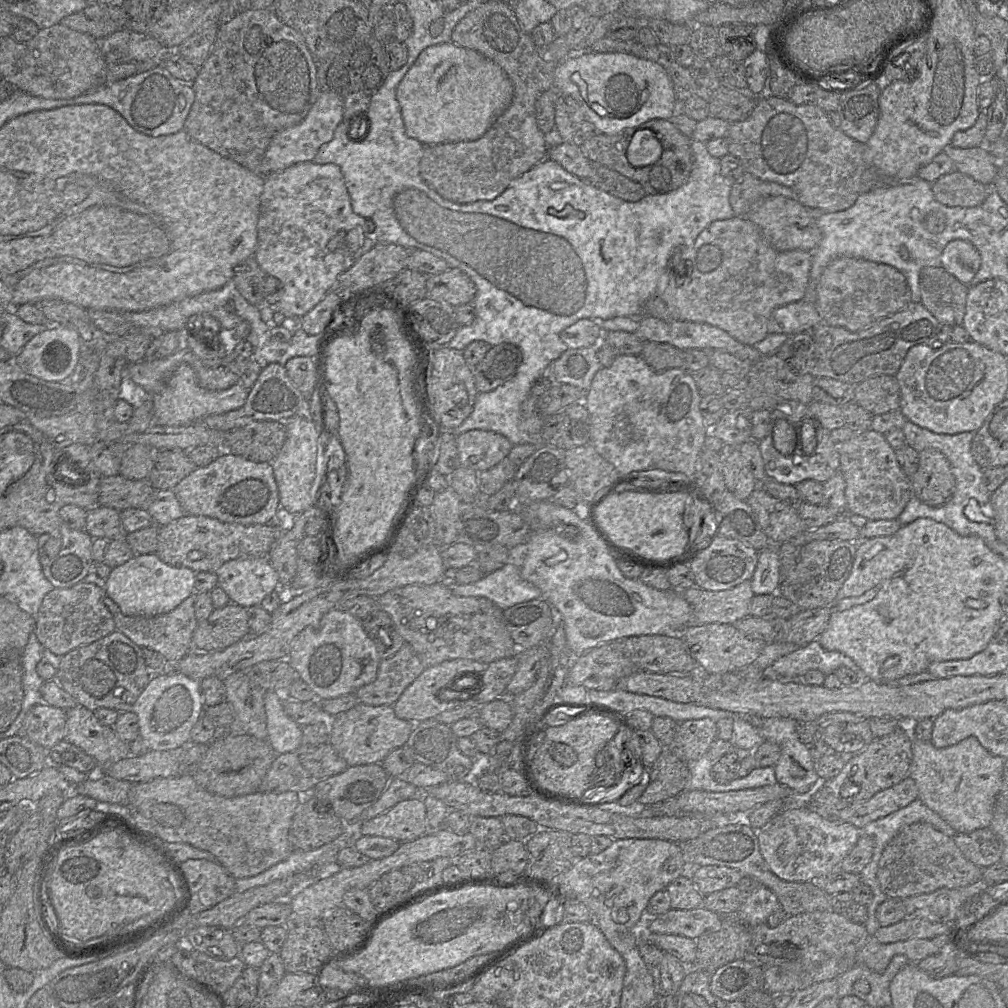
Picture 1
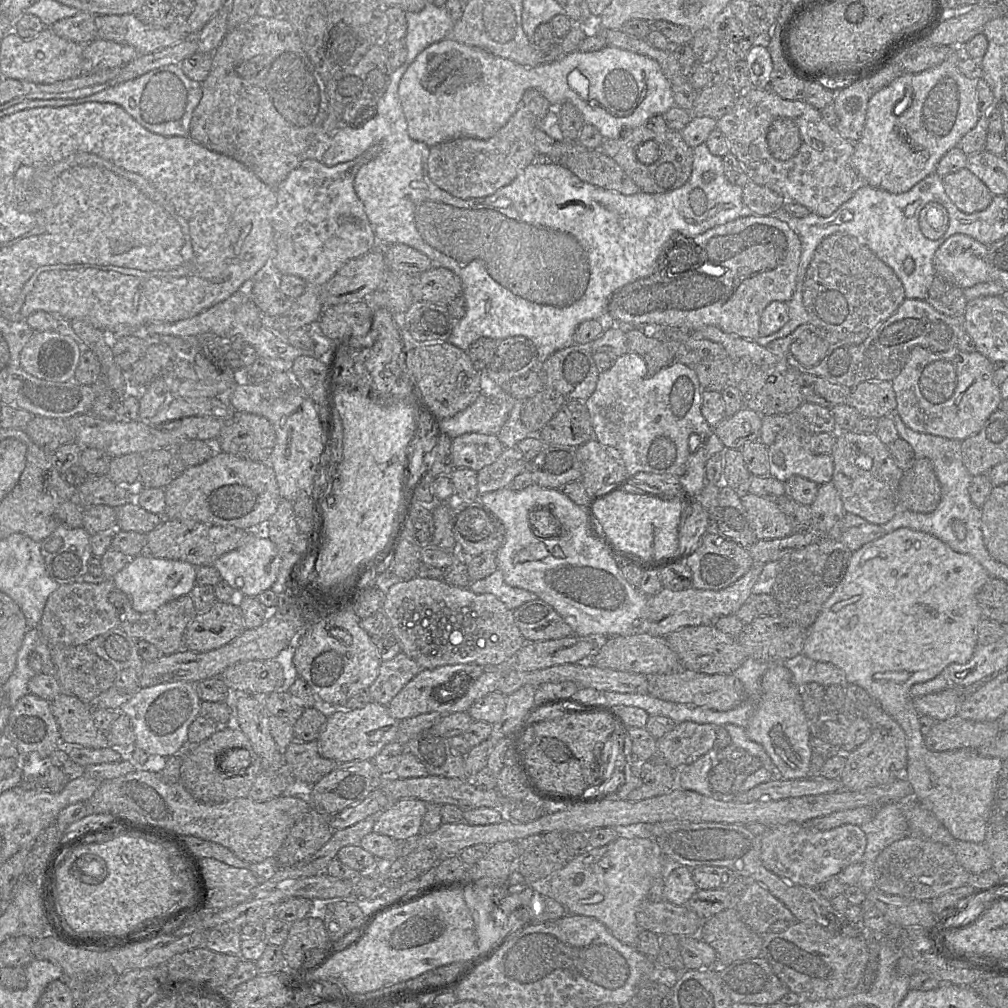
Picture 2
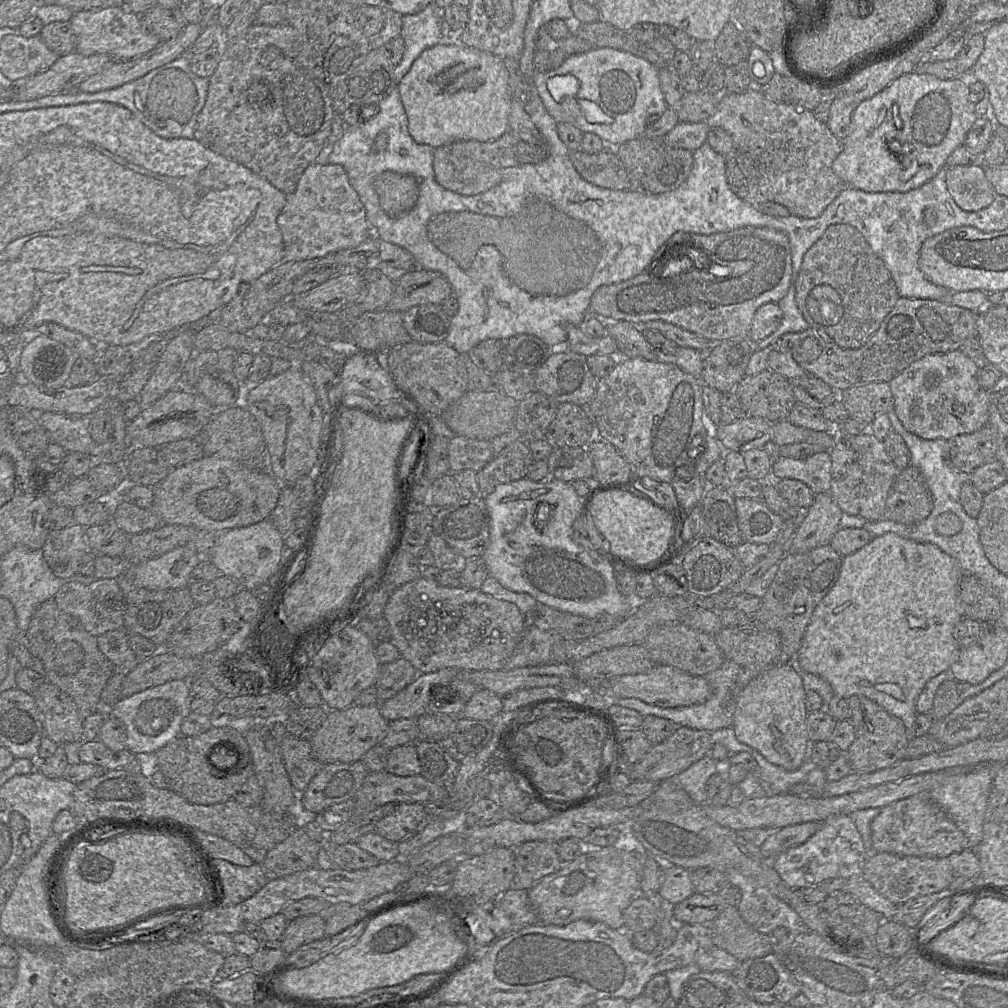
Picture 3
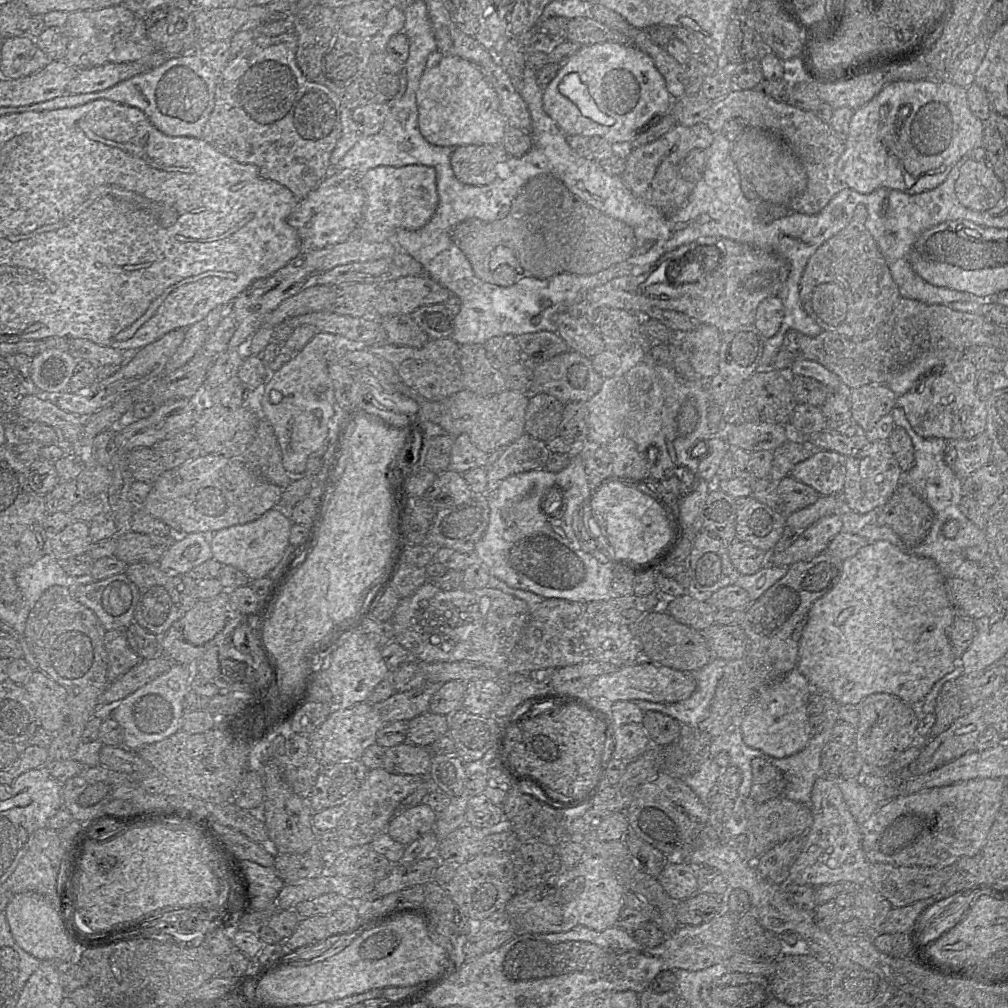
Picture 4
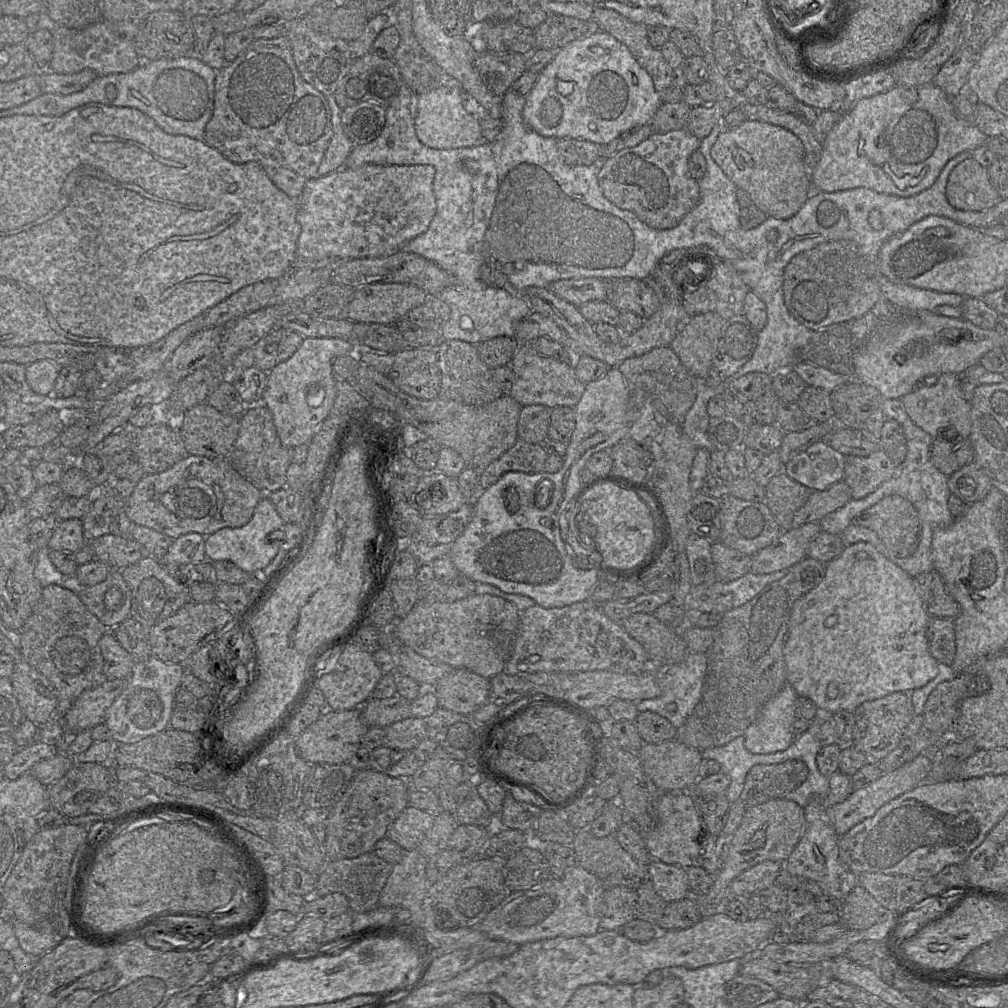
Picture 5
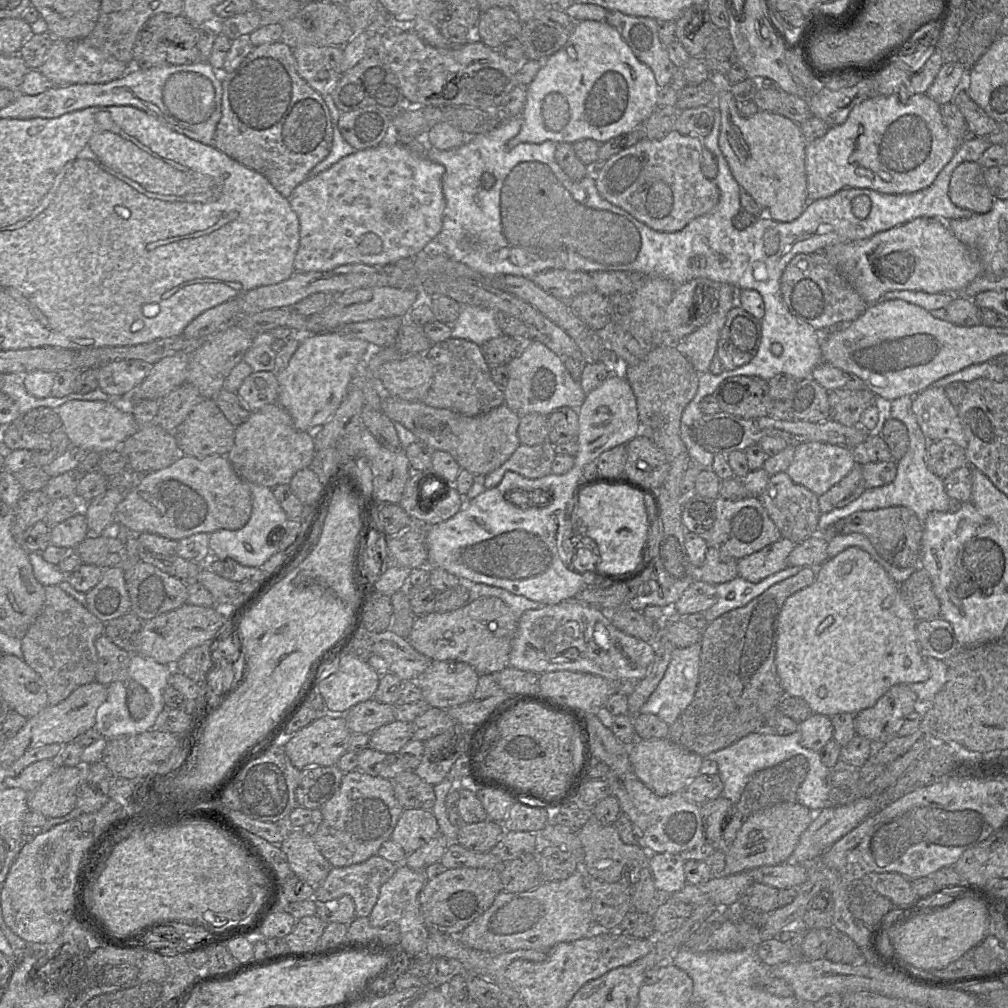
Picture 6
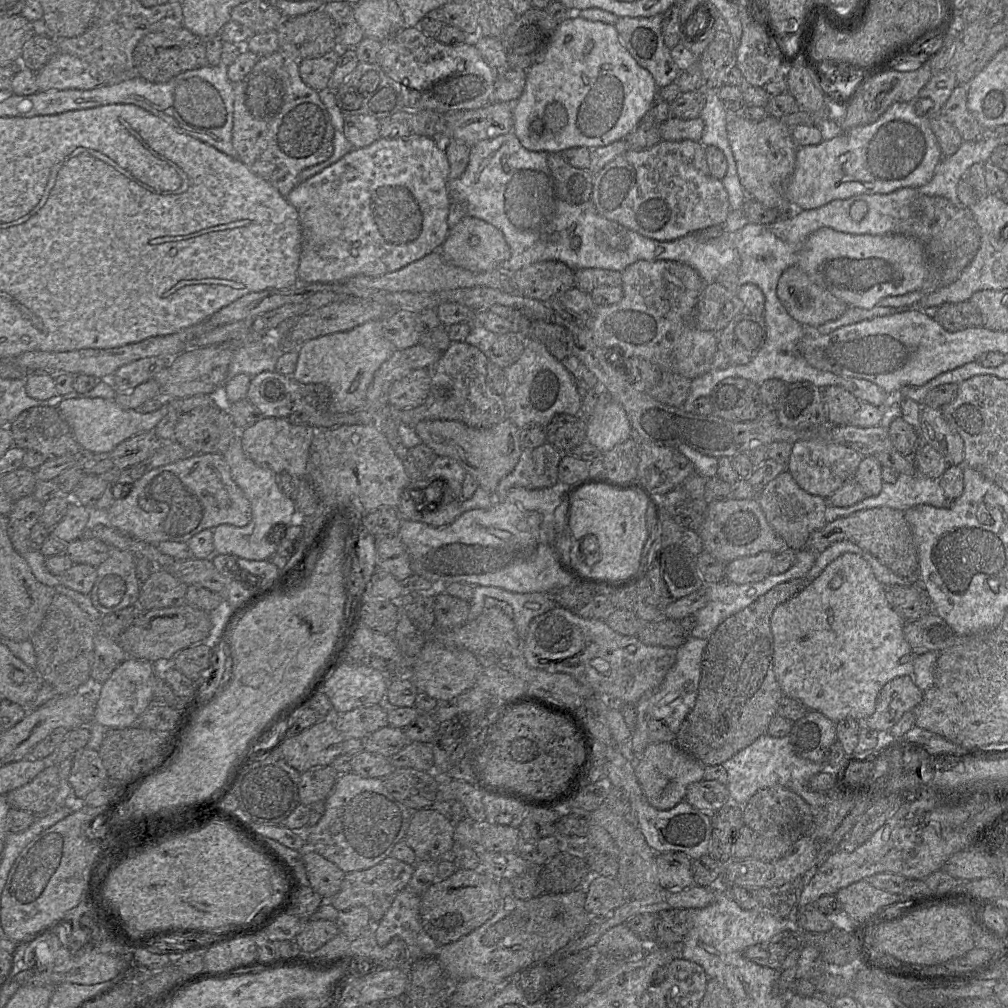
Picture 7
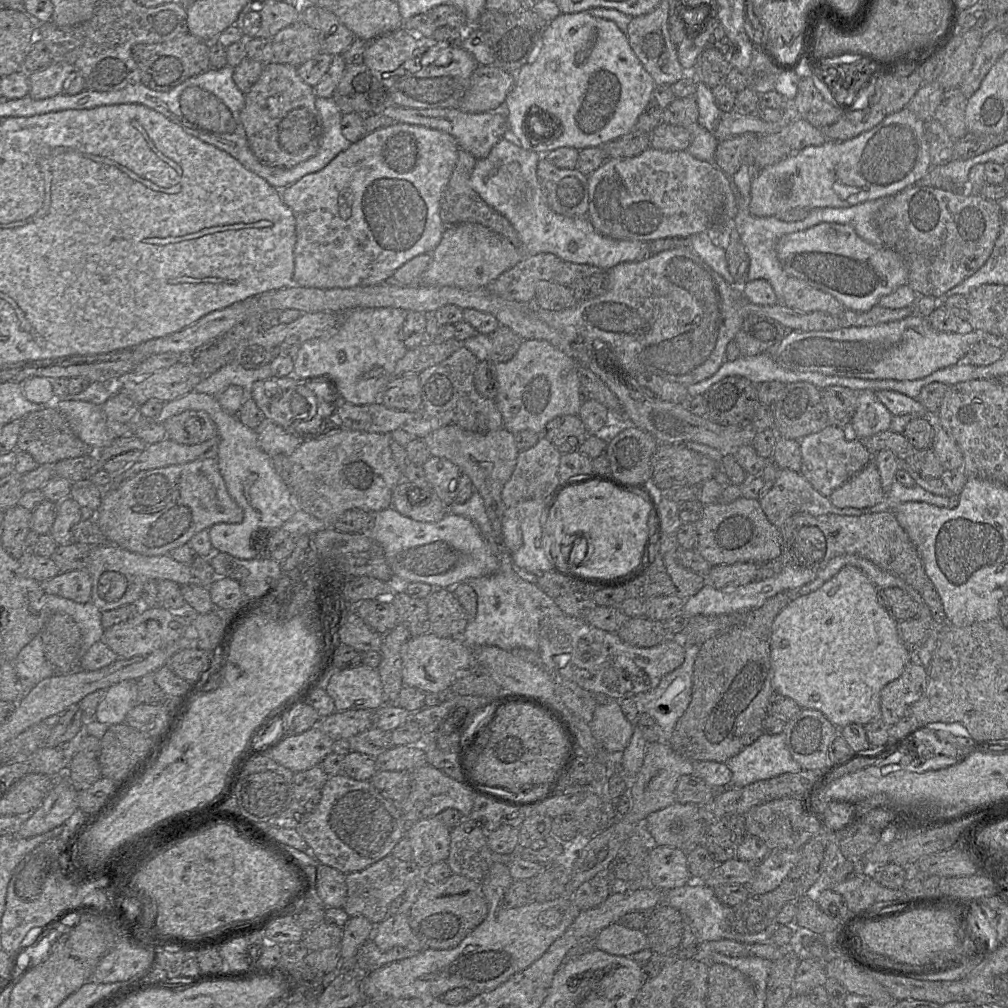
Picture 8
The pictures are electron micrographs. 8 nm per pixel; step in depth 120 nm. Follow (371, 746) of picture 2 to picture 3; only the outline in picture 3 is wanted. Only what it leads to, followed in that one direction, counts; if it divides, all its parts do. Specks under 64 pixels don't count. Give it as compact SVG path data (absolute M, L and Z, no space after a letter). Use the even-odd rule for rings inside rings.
M351 705L341 710L329 710L323 723L310 738L313 756L324 764L350 763L362 760L386 736L389 722L381 715L379 705Z

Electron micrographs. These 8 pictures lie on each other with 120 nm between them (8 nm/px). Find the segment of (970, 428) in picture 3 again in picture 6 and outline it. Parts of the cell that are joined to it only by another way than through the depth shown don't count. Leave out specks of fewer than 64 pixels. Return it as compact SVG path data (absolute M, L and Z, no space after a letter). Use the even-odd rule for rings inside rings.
M929 387L915 395L912 410L929 442L953 441L966 449L968 440L958 409L950 402L943 387Z

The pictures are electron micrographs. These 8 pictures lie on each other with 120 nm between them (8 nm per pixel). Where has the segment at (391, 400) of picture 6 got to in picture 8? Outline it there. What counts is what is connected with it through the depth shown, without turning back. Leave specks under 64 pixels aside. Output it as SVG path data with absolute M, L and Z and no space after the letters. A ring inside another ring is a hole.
M448 425L428 434L423 441L431 456L450 460L460 468L461 473L470 477L474 490L478 491L484 500L494 538L501 543L502 520L507 508L502 502L501 493L515 469L519 453L515 434L505 428L488 433L475 433L456 425Z

